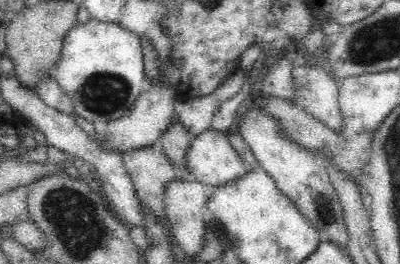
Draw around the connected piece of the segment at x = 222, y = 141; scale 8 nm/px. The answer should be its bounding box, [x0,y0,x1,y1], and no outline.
[185,128,248,187]

